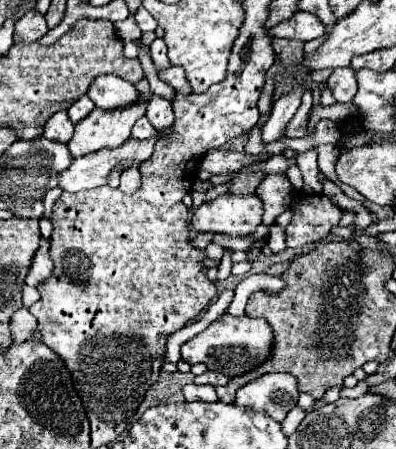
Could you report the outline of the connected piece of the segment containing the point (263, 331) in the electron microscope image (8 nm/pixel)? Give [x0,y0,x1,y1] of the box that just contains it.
[181,313,273,377]

